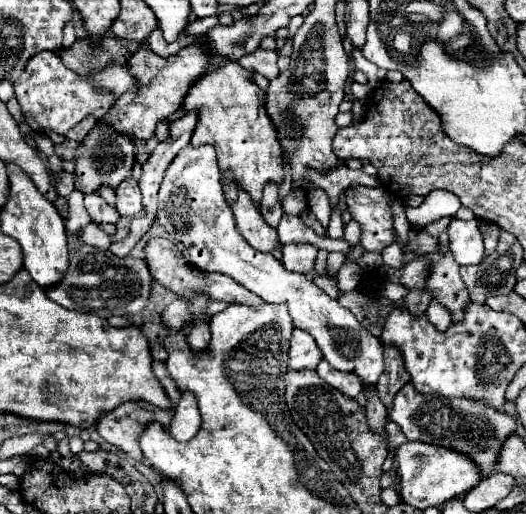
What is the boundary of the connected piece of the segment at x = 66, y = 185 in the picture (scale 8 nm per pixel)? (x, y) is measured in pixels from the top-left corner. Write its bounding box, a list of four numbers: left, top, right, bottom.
[56,173,74,199]

